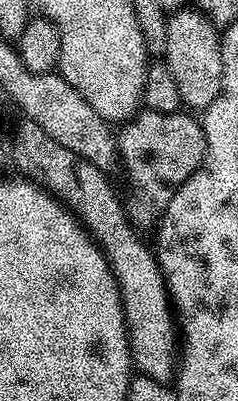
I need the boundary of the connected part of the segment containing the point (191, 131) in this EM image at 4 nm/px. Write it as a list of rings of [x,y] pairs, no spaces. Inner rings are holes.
[[[139,111],[117,129],[118,155],[121,171],[126,171],[130,193],[124,196],[126,215],[135,229],[153,229],[162,219],[174,191],[202,164],[206,153],[206,139],[202,125],[185,111]]]

